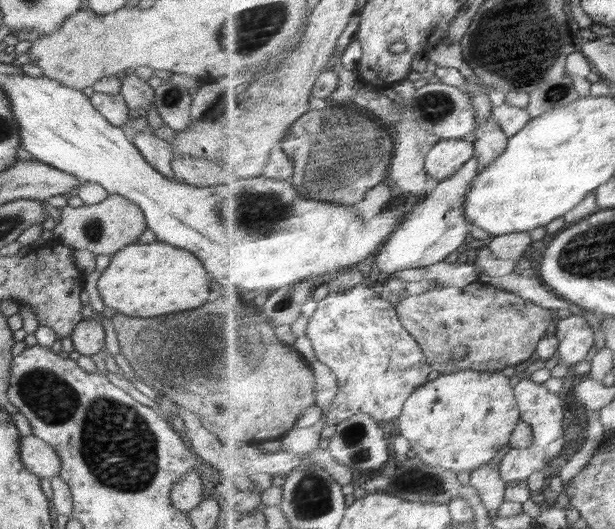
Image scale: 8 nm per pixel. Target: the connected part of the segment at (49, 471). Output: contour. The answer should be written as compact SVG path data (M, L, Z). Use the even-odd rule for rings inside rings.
M33 434L20 437L20 460L37 477L52 480L60 475L61 460L56 451Z

